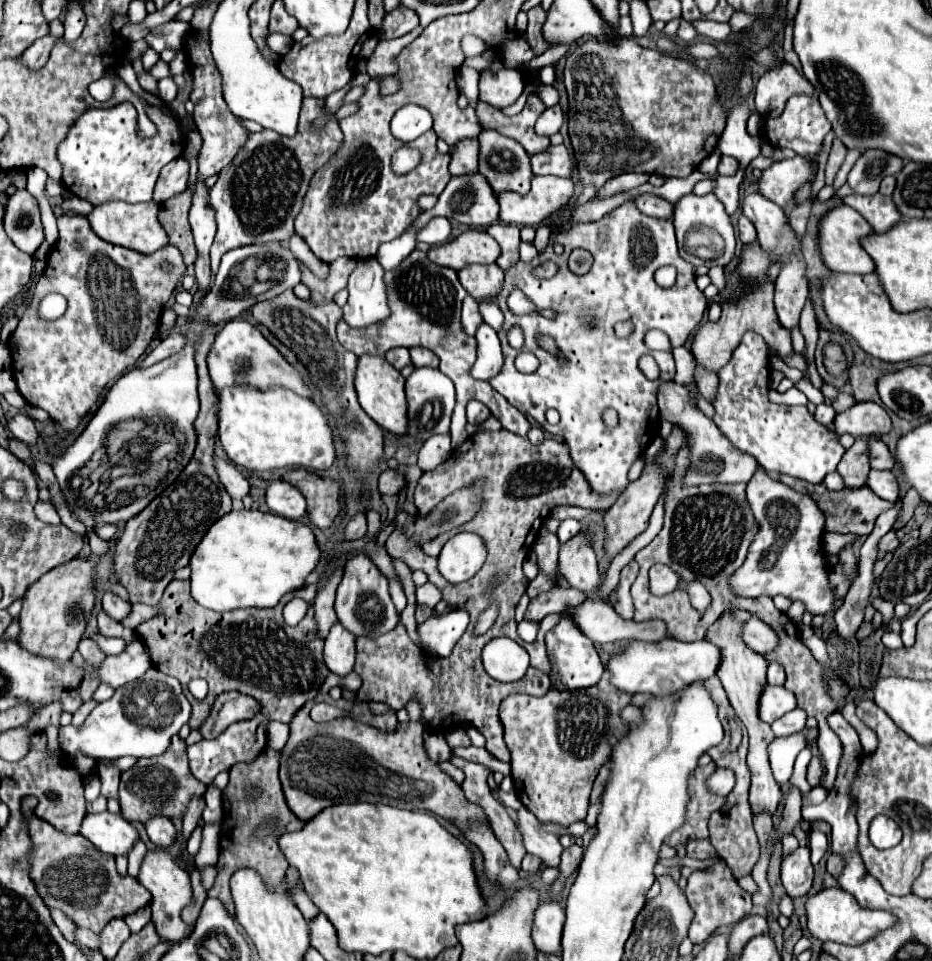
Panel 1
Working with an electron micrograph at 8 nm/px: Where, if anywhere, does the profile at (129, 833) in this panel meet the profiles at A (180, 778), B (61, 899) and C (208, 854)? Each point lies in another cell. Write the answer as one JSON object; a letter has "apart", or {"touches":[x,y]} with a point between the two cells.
{"A":{"touches":[124,818]},"B":{"touches":[95,845]},"C":"apart"}

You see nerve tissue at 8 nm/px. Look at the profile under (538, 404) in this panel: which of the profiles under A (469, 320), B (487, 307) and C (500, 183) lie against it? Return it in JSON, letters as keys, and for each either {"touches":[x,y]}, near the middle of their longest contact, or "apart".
{"A":"apart","B":{"touches":[500,311]},"C":"apart"}

